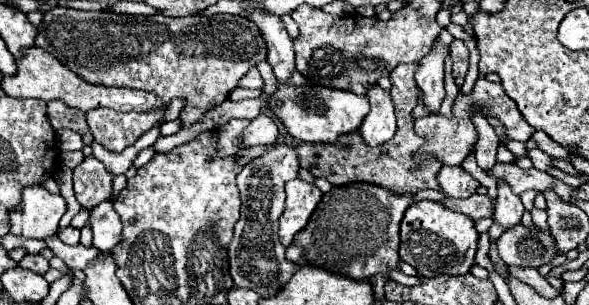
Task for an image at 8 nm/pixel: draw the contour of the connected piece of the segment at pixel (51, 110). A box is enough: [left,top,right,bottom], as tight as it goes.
[47,101,93,145]

